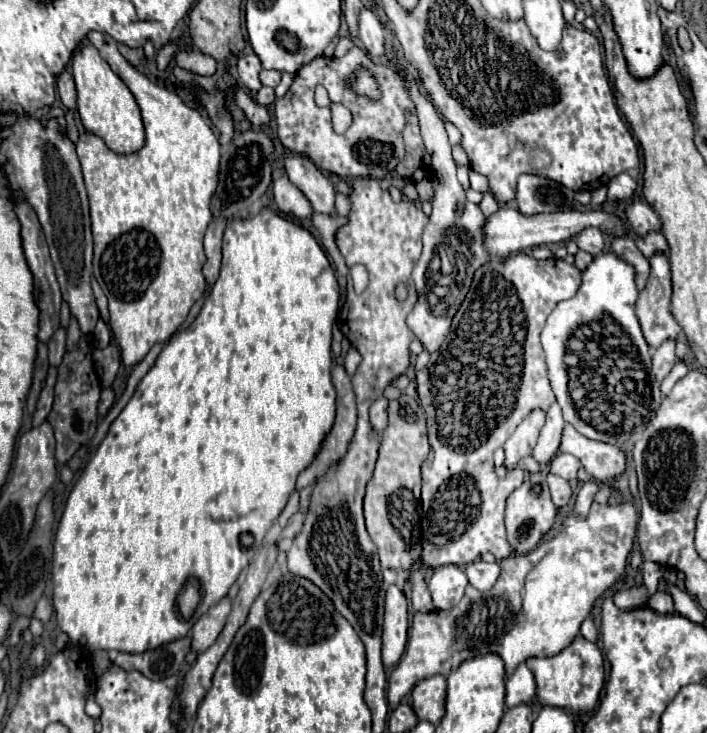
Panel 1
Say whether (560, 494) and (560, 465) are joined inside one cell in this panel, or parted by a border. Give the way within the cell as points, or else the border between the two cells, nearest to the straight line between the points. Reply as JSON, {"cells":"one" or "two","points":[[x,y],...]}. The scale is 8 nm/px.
{"cells":"two","points":[[547,473],[554,474],[555,476],[560,476],[561,478],[564,478],[566,481],[569,481],[573,485]]}

